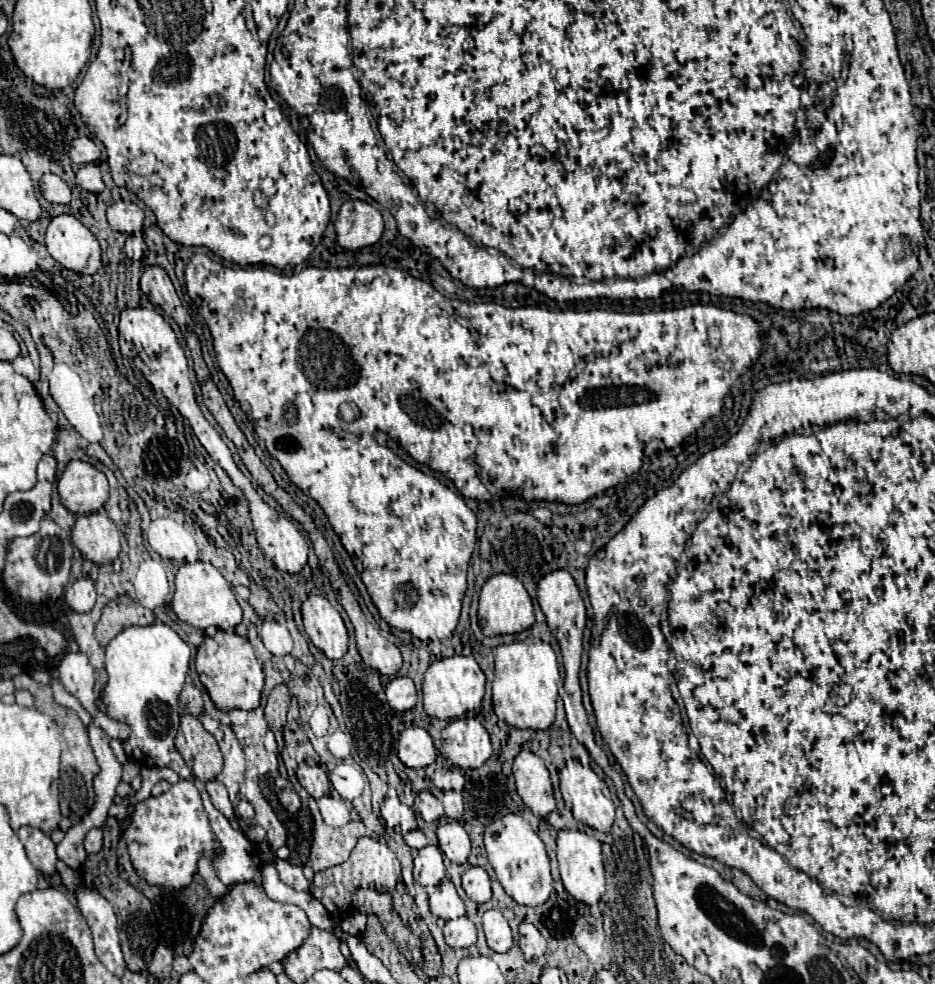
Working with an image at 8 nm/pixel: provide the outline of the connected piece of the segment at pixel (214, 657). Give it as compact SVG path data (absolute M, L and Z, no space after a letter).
M218 630L214 638L206 638L196 652L196 672L216 708L226 712L234 708L254 710L260 706L264 672L262 664L258 664L254 650L246 638L224 630Z

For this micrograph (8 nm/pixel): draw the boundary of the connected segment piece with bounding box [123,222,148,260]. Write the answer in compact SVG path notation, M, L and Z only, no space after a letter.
M143 222L142 230L134 232L134 234L126 234L127 239L123 247L126 257L131 260L142 260L147 254L148 247L143 238Z

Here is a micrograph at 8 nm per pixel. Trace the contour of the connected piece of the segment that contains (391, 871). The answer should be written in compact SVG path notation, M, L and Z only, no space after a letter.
M360 838L356 848L352 850L350 858L344 864L338 864L338 866L332 866L332 868L326 868L326 870L320 870L320 872L314 874L312 896L316 900L320 900L328 912L332 912L332 908L328 908L328 900L334 902L334 906L344 912L344 910L350 908L352 894L358 888L372 888L372 890L378 890L378 892L392 892L401 876L400 865L396 854L386 844L382 844L374 838Z

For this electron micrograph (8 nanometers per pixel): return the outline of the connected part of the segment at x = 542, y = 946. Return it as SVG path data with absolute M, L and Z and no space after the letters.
M520 924L520 950L528 962L538 960L546 952L546 940L532 924Z

